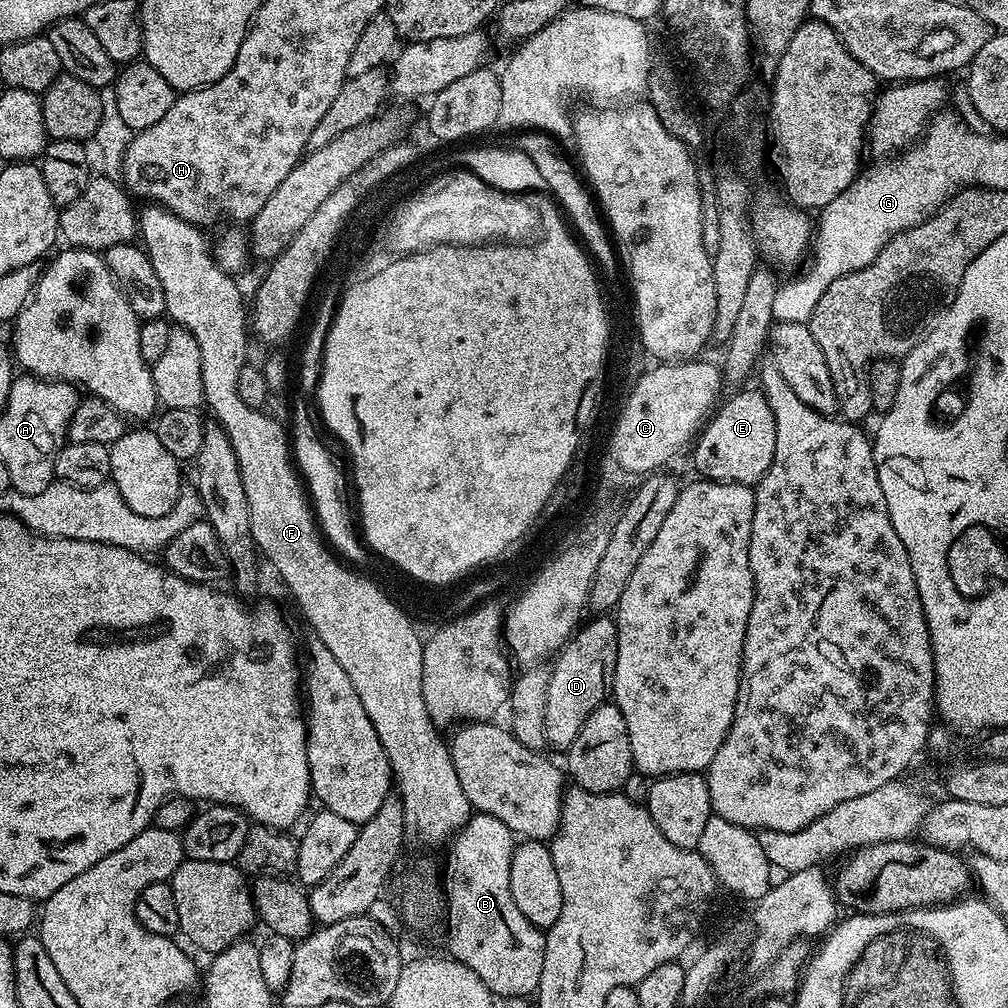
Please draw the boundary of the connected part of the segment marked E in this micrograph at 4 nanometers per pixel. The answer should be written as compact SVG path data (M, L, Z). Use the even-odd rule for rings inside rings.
M752 388L734 393L728 401L725 399L695 437L694 447L691 449L692 464L700 471L697 473L703 479L720 480L723 484L755 486L772 465L776 441L774 413L763 392Z

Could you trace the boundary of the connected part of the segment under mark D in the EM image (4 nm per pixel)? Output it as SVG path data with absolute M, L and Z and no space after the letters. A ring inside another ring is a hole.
M600 614L576 629L571 640L560 649L551 669L546 695L545 742L549 749L567 750L578 738L586 718L609 699L618 658L618 630L615 619Z

